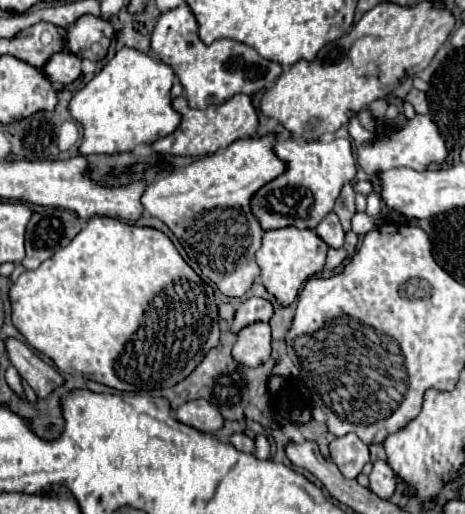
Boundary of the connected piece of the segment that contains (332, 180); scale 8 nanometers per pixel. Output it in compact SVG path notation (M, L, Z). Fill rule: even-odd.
M335 138L331 142L285 140L273 144L275 156L285 162L285 172L267 182L251 196L251 212L263 230L279 230L287 226L313 230L331 210L345 182L355 178L355 158L351 142Z

